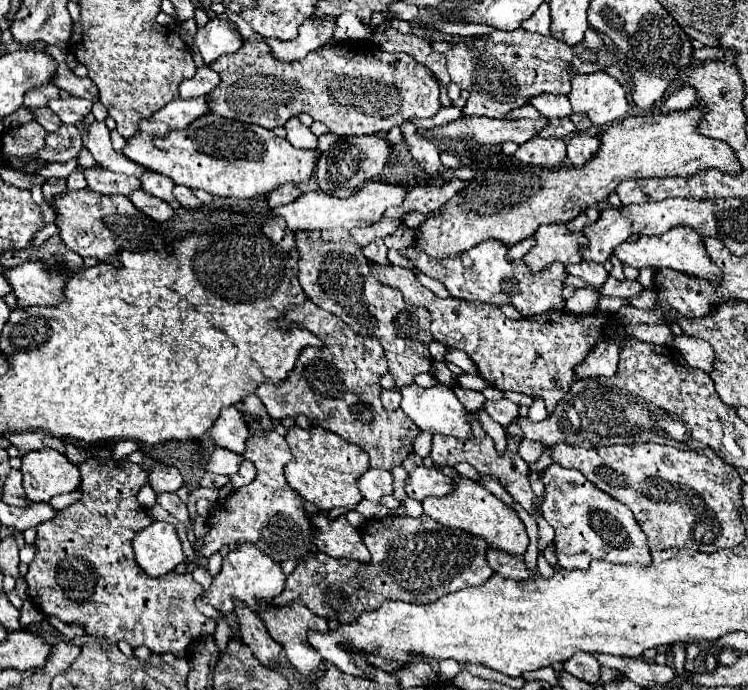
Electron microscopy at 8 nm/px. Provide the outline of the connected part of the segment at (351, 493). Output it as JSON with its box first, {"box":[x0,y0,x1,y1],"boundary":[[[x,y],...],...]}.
{"box":[285,427,369,511],"boundary":[[[293,427],[287,431],[285,441],[293,453],[293,461],[285,467],[287,483],[307,501],[317,505],[319,511],[331,511],[335,507],[343,507],[347,511],[355,509],[363,499],[357,489],[357,479],[369,469],[367,453],[341,439],[339,435],[325,431],[321,427],[301,429]]]}

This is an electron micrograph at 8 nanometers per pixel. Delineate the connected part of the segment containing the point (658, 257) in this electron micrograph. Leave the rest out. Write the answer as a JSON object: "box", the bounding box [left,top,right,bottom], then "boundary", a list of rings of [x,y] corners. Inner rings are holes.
{"box":[613,227,721,285],"boundary":[[[671,227],[669,231],[665,231],[661,235],[639,235],[639,239],[633,243],[625,241],[625,243],[617,245],[613,253],[623,265],[631,265],[637,269],[641,269],[641,267],[657,267],[657,269],[673,267],[677,271],[709,279],[713,285],[717,285],[721,281],[719,267],[715,263],[711,263],[705,247],[701,245],[701,237],[691,227]]]}

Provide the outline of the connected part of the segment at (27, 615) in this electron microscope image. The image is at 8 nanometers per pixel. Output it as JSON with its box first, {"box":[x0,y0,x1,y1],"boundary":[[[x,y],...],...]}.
{"box":[21,601,43,629],"boundary":[[[29,601],[29,603],[25,603],[23,605],[23,609],[21,609],[21,629],[25,629],[27,625],[33,625],[33,623],[39,623],[39,621],[43,621],[43,613]]]}

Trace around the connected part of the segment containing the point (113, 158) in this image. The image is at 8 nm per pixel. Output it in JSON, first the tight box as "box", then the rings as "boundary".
{"box":[77,121,147,177],"boundary":[[[95,121],[87,127],[83,123],[77,123],[77,129],[81,131],[83,145],[91,151],[97,165],[101,165],[103,169],[133,175],[133,177],[141,177],[143,173],[147,173],[145,167],[137,167],[137,163],[129,163],[129,159],[125,159],[123,155],[113,151],[111,139],[109,139],[109,129],[105,123]]]}

